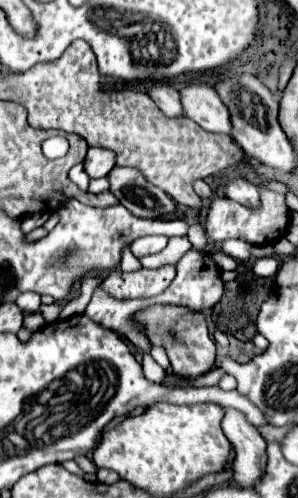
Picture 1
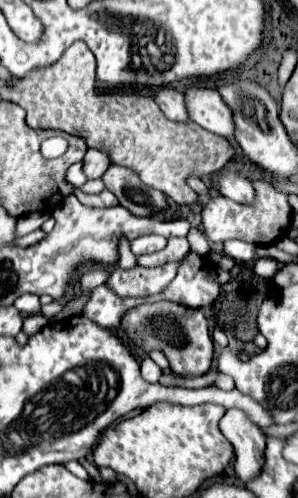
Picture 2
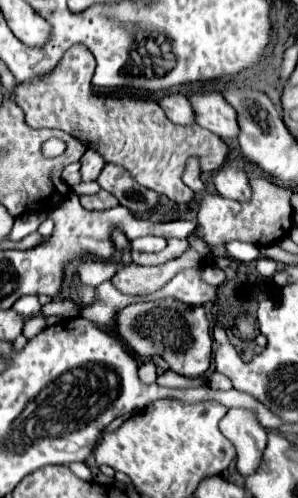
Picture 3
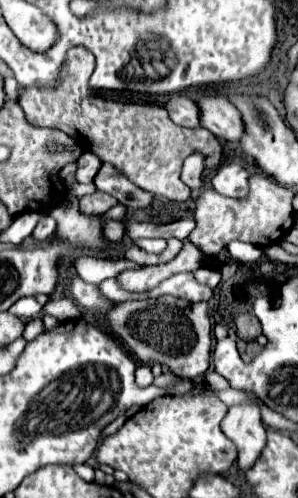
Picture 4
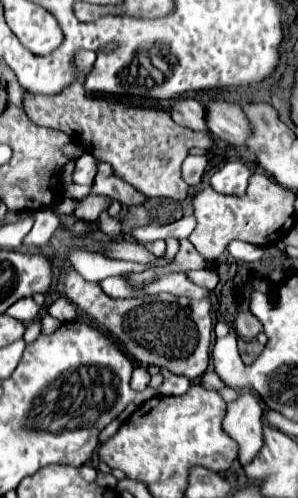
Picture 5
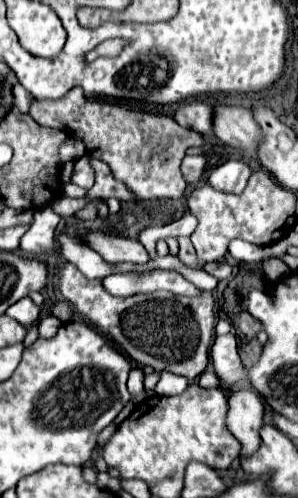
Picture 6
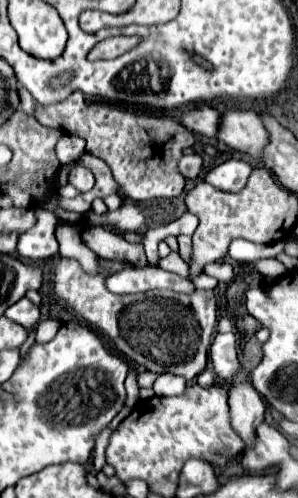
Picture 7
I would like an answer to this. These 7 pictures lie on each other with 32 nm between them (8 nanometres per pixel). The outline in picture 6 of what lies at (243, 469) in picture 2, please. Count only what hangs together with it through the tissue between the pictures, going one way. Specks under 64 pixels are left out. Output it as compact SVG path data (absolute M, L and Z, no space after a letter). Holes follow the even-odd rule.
M242 388L228 400L226 428L240 440L240 458L250 458L260 448L260 428L262 428L264 404L252 388Z

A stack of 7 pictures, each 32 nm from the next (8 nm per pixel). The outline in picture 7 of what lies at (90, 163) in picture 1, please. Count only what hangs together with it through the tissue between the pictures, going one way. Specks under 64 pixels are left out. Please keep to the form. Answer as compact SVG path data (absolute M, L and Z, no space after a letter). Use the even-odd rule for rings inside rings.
M76 166L76 168L72 168L68 182L74 184L78 190L86 192L86 190L90 190L94 186L94 176L86 166Z

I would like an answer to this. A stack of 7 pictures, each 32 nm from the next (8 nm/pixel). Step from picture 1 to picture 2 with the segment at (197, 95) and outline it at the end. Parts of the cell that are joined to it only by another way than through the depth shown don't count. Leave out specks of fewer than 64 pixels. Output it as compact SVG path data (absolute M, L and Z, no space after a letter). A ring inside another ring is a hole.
M188 88L184 92L184 102L188 106L188 116L192 122L200 124L208 132L232 138L234 120L232 110L224 104L220 94L212 88Z

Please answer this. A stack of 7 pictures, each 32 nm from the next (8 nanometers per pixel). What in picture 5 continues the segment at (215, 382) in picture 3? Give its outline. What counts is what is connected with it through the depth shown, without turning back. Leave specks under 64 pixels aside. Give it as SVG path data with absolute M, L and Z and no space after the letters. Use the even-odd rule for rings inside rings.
M206 370L200 384L202 384L204 388L208 388L208 390L222 390L222 388L226 386L224 380L222 380L214 370Z

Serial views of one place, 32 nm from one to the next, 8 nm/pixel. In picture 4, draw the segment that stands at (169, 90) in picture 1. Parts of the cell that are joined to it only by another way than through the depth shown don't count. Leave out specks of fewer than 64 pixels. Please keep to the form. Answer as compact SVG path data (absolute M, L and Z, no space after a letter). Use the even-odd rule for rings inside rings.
M172 94L168 98L168 102L164 104L168 116L172 118L172 122L176 122L178 126L188 126L188 128L198 128L200 126L200 112L194 104L194 100L190 100L188 96L182 94Z

